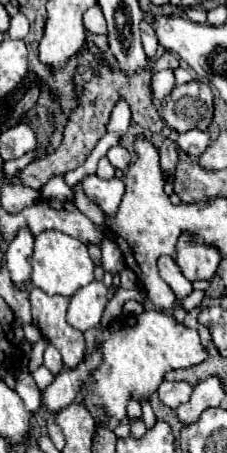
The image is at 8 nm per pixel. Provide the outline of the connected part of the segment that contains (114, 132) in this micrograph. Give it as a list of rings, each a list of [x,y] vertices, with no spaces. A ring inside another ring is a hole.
[[[122,97],[122,99],[116,103],[116,107],[112,109],[112,117],[110,117],[108,133],[106,133],[106,135],[98,141],[98,145],[96,145],[96,147],[94,147],[94,151],[88,155],[88,159],[84,161],[84,165],[80,165],[76,171],[68,171],[68,173],[64,175],[66,185],[74,187],[74,185],[76,185],[76,183],[84,177],[84,175],[94,173],[94,171],[96,171],[98,161],[106,155],[106,151],[108,151],[112,145],[116,145],[116,143],[118,143],[120,135],[124,135],[124,133],[126,133],[128,125],[130,125],[130,107],[128,107],[126,99]]]

